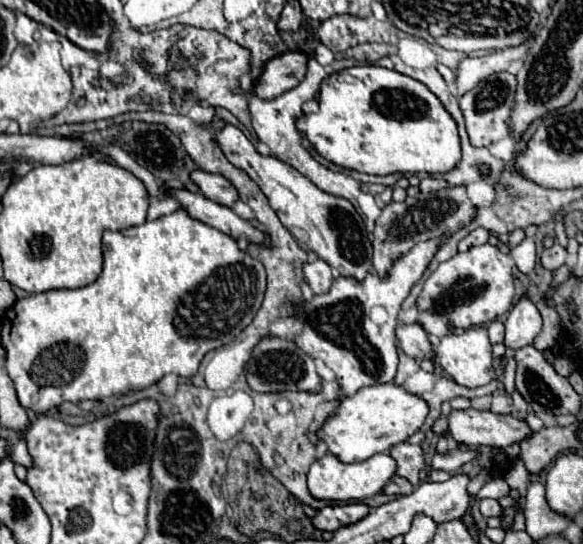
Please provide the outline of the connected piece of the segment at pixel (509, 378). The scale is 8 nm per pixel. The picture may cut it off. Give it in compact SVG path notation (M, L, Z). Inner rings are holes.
M514 358L507 360L505 370L504 370L504 379L503 383L506 391L509 394L512 394L515 390L515 373L516 373L517 363Z

